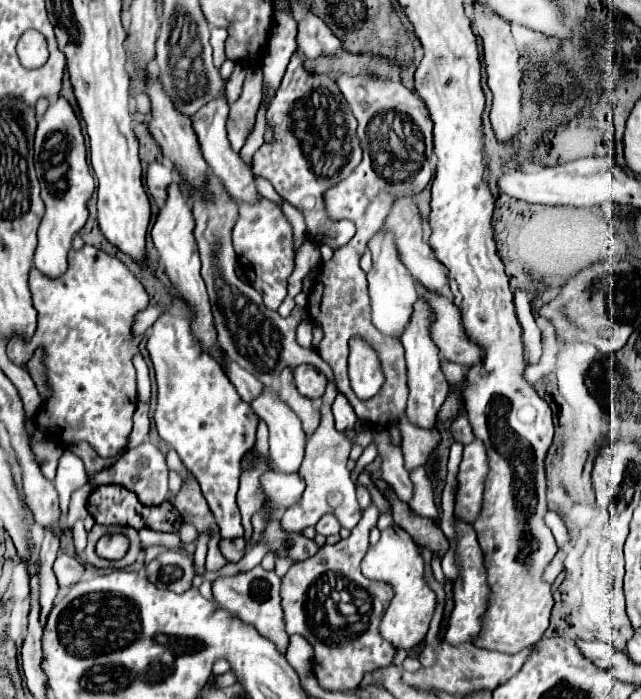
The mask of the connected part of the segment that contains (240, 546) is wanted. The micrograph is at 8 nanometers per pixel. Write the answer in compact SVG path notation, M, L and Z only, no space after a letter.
M239 537L239 539L221 539L219 549L221 549L223 557L227 559L227 563L237 563L245 555L245 539L243 537Z

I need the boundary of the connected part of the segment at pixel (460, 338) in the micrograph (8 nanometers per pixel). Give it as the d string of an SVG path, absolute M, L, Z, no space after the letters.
M417 283L417 291L419 291L419 297L431 307L433 321L429 325L429 333L439 353L445 359L455 361L463 367L471 367L479 363L479 359L483 357L483 351L481 347L477 347L473 341L465 337L459 309L451 303L451 299L445 295L435 295L435 291L427 291L419 283Z

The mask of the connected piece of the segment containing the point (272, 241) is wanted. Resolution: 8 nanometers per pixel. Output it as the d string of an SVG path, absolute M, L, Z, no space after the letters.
M261 197L255 205L241 201L239 219L233 227L233 247L249 283L261 293L265 307L277 311L287 297L287 279L293 273L293 231L279 205Z

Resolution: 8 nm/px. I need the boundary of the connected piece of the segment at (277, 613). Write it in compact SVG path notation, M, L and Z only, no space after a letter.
M253 567L247 573L239 573L235 577L221 577L213 581L213 597L219 607L235 613L243 623L253 625L263 637L271 639L281 655L285 655L289 645L289 635L283 627L283 611L279 601L279 585L281 581L273 571L265 571L263 567Z

